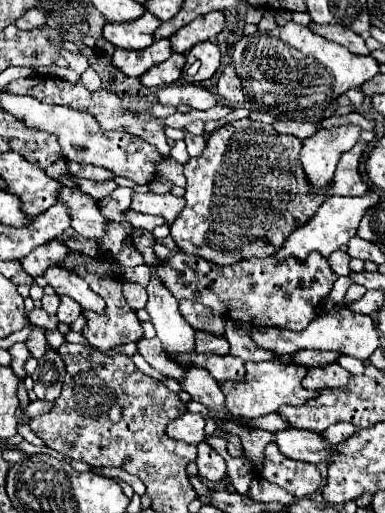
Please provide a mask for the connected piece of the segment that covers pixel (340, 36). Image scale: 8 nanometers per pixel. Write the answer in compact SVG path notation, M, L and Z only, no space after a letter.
M312 24L312 30L336 44L346 46L348 50L352 50L354 54L366 54L366 46L364 40L360 36L356 36L354 32L350 32L348 28L318 28Z

